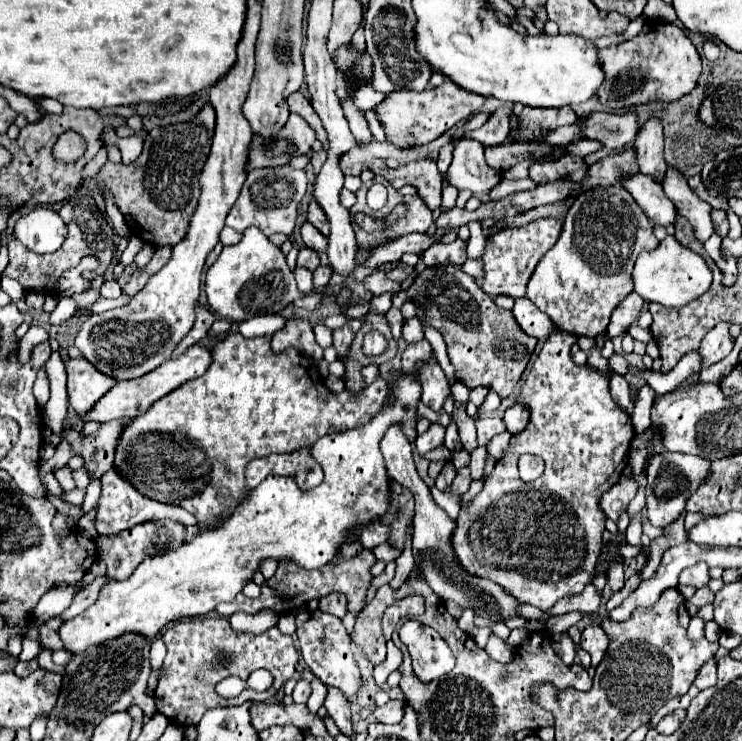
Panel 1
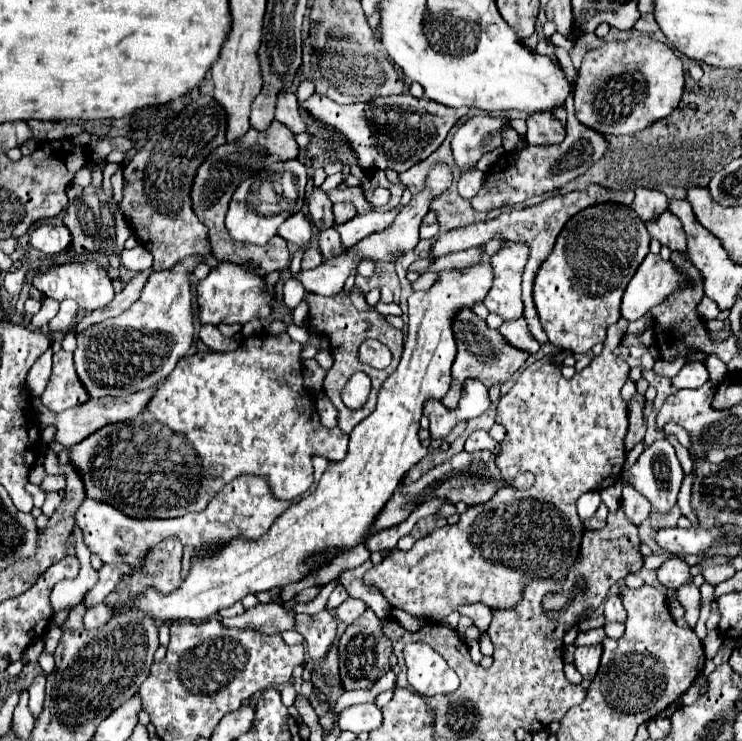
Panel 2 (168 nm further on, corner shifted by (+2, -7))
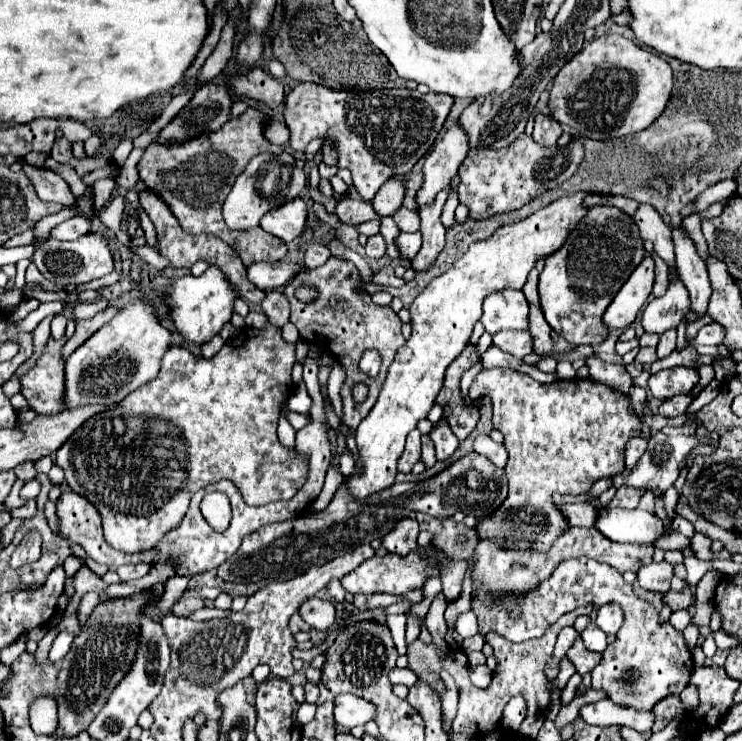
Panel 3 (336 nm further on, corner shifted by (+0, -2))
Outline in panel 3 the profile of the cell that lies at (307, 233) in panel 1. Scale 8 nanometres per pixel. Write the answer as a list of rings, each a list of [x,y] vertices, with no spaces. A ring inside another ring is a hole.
[[[296,197],[294,201],[282,205],[282,209],[266,213],[266,217],[262,217],[262,229],[280,237],[284,243],[290,243],[304,233],[306,221],[308,221],[306,203],[302,197]]]

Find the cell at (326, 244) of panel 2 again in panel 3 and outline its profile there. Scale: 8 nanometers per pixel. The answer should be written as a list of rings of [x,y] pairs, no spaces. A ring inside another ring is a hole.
[[[332,255],[322,267],[310,269],[310,273],[302,273],[302,277],[294,277],[294,281],[290,281],[290,285],[284,287],[284,295],[288,297],[290,307],[292,307],[290,321],[298,327],[300,337],[304,341],[308,341],[310,345],[316,345],[318,349],[332,353],[334,359],[346,371],[346,379],[340,389],[340,397],[342,397],[342,405],[344,405],[342,423],[348,425],[350,429],[356,429],[360,425],[360,421],[368,415],[368,411],[374,407],[378,393],[382,389],[382,381],[386,379],[388,367],[394,361],[398,347],[402,347],[406,343],[406,339],[400,331],[400,327],[402,327],[400,317],[388,305],[372,303],[370,293],[366,293],[366,289],[362,285],[364,283],[362,283],[362,277],[360,277],[356,265],[342,257]],[[300,285],[310,285],[318,293],[318,297],[310,303],[302,303],[296,297],[296,289]],[[366,349],[378,349],[382,353],[382,369],[376,377],[360,373],[360,369],[358,369],[358,361]],[[354,383],[366,383],[370,387],[368,399],[364,403],[354,403],[354,399],[350,395],[350,389]]]

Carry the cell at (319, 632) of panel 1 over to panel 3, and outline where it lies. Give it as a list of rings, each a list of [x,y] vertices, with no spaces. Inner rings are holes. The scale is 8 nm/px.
[[[312,597],[310,601],[306,601],[306,605],[302,605],[298,613],[316,631],[328,631],[336,621],[334,605],[318,597]]]

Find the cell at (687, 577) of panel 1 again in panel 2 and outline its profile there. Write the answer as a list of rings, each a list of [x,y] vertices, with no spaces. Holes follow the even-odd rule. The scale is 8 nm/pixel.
[[[666,560],[658,570],[656,570],[656,576],[660,580],[660,584],[664,584],[666,588],[678,588],[682,584],[686,584],[690,580],[690,574],[688,574],[688,566],[686,562],[682,560]]]

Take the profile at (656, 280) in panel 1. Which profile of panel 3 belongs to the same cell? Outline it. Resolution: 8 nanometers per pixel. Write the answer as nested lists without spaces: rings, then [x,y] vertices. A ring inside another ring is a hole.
[[[646,255],[644,261],[628,277],[626,285],[622,285],[610,307],[606,309],[606,325],[610,325],[610,329],[616,327],[626,329],[628,325],[632,325],[638,311],[648,301],[652,287],[654,287],[654,259]]]

